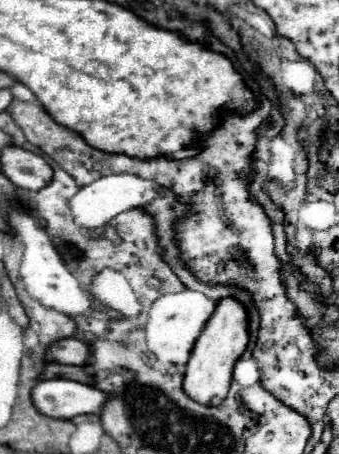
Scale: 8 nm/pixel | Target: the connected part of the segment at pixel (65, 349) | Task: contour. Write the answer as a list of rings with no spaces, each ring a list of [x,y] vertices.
[[[65,338],[55,342],[49,348],[49,358],[53,362],[61,364],[75,364],[75,366],[87,366],[91,360],[91,348],[87,342],[77,338]]]

